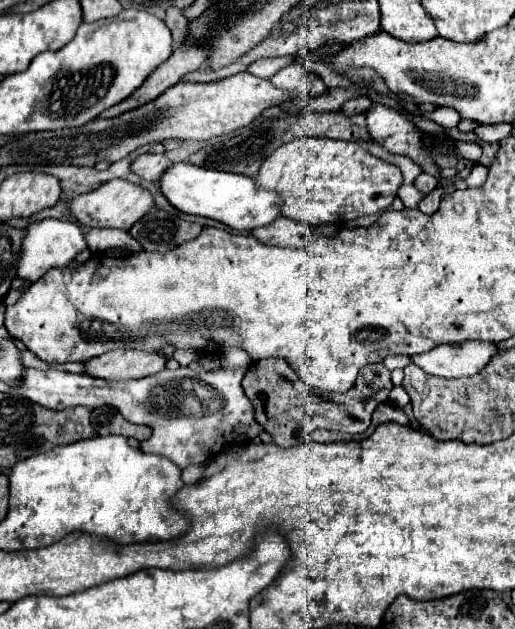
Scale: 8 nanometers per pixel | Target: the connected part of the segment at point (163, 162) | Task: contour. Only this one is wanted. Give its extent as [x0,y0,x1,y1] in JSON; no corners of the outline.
[131,153,173,181]

